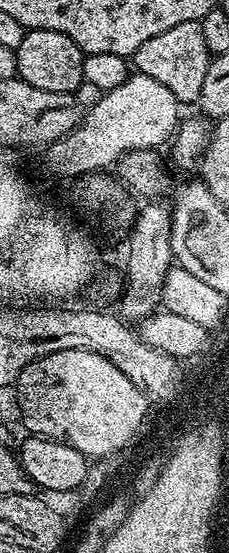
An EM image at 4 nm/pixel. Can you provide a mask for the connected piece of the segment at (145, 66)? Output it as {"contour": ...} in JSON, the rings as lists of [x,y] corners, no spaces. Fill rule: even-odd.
{"contour":[[[192,20],[179,22],[179,26],[171,26],[171,30],[163,30],[163,34],[155,34],[155,38],[143,42],[143,46],[133,52],[131,64],[138,73],[167,86],[177,101],[187,106],[196,105],[201,99],[210,59],[207,42],[203,39],[203,26],[200,20]]]}

